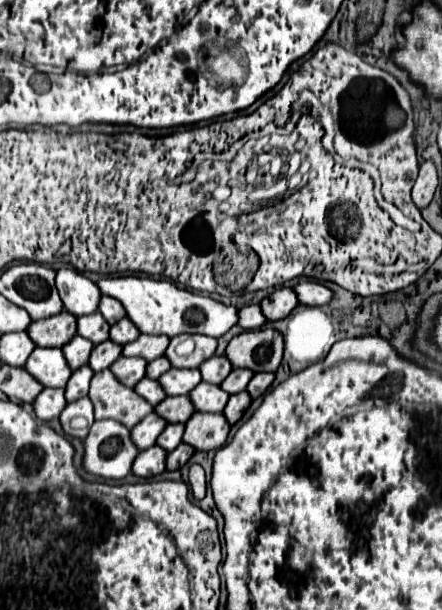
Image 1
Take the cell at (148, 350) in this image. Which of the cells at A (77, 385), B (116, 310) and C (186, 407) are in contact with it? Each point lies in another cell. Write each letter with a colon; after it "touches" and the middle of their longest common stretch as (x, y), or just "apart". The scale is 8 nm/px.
A: apart
B: apart
C: apart

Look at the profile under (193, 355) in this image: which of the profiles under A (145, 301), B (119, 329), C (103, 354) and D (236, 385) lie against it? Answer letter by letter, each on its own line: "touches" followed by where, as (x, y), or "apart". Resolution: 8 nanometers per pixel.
A: touches (194, 333)
B: apart
C: apart
D: apart

